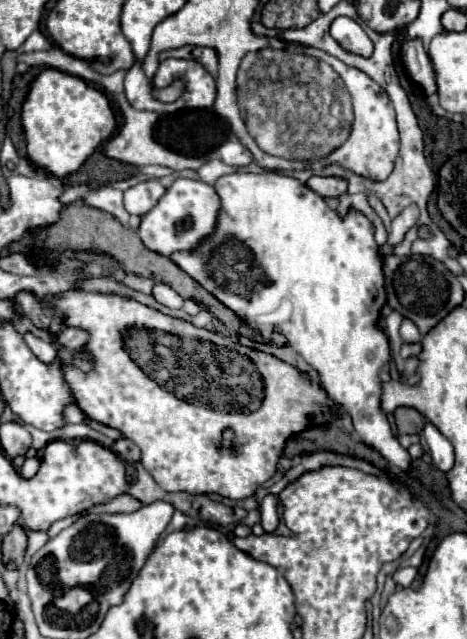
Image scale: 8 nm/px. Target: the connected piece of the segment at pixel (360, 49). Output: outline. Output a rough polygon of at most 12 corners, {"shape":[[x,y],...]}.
{"shape":[[336,18],[330,34],[358,56],[370,58],[372,44],[362,40],[362,26]]}

